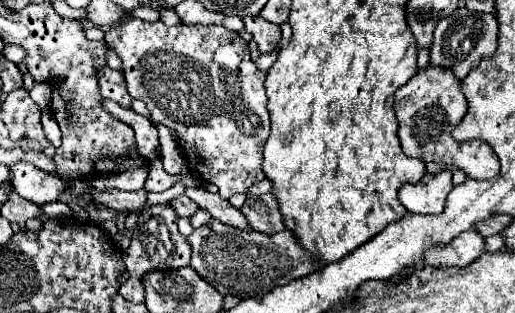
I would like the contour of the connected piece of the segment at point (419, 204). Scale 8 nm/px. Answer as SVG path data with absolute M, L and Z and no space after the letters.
M441 171L437 175L425 175L417 185L405 185L399 191L399 201L409 213L439 215L451 189L451 171Z

